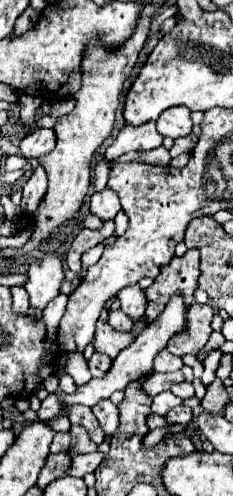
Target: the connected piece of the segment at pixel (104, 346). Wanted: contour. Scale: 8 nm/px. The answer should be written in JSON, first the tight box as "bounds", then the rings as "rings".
{"bounds":[95,310,135,358],"rings":[[[103,310],[99,322],[97,322],[97,332],[95,332],[95,350],[103,352],[111,358],[115,358],[123,348],[127,348],[131,342],[135,340],[135,336],[129,332],[121,332],[117,336],[117,332],[109,326],[107,322],[107,310]]]}

